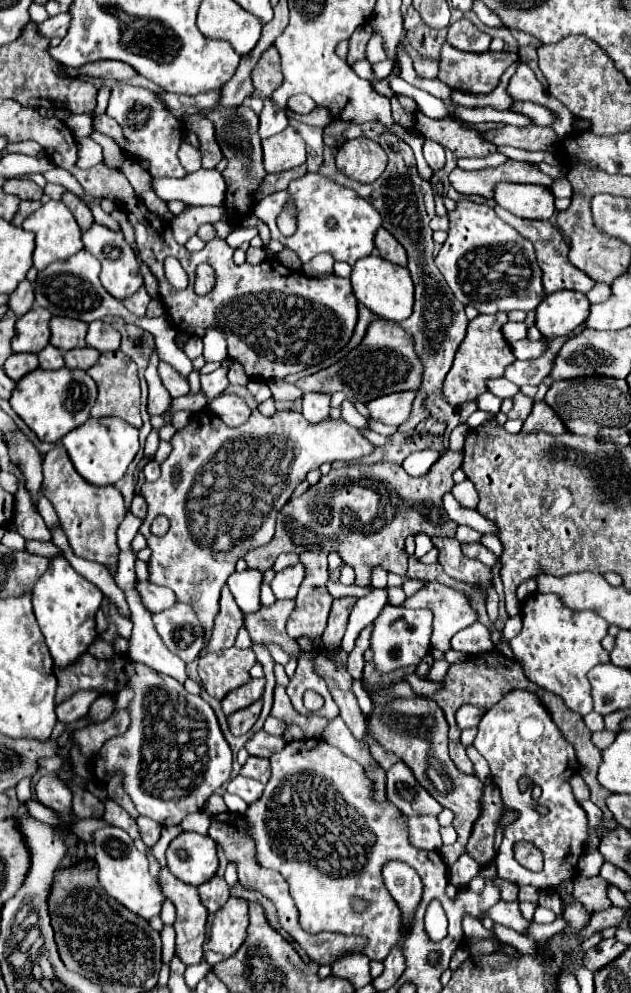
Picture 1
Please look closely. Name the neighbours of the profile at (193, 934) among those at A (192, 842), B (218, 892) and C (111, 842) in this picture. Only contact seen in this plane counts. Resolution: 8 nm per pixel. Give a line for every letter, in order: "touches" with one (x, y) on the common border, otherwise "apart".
A: touches (180, 879)
B: touches (201, 901)
C: touches (162, 890)

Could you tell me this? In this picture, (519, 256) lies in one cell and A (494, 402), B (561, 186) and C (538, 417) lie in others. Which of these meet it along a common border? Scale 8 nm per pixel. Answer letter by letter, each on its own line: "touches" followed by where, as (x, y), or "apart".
A: apart
B: apart
C: apart

